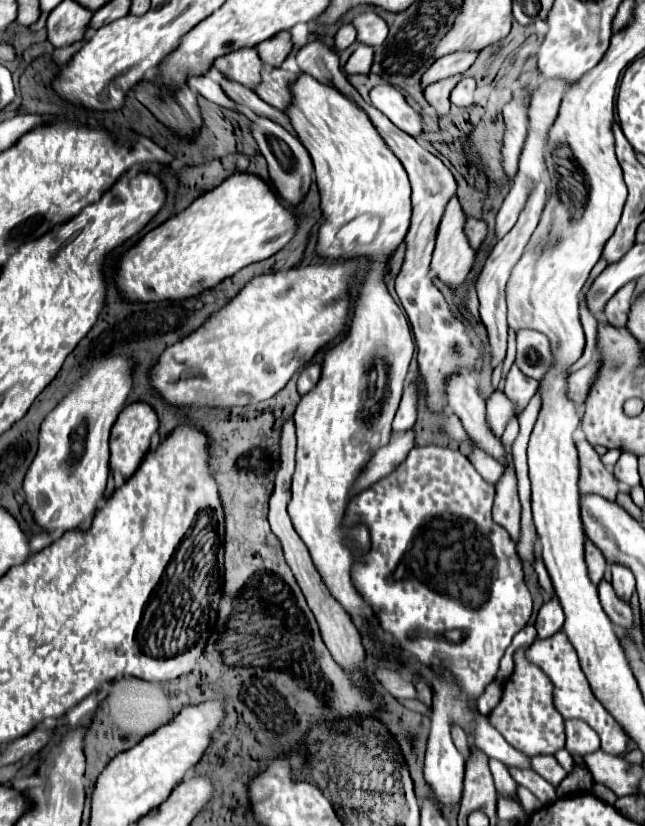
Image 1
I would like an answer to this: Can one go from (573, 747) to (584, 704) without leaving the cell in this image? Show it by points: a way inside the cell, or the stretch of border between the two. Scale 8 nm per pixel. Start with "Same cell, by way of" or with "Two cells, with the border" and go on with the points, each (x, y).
Two cells, with the border (565, 720), (578, 719), (592, 727), (593, 731), (596, 731), (597, 735), (599, 735), (600, 748)

